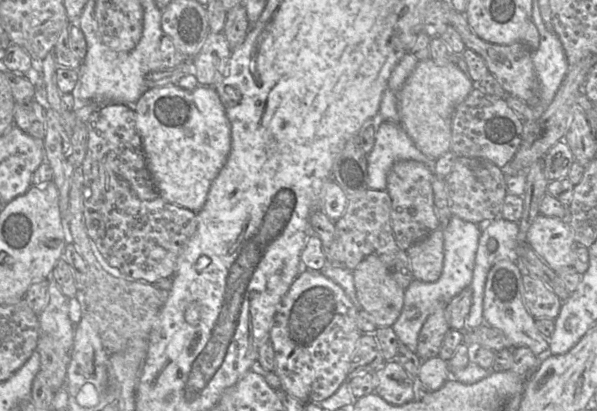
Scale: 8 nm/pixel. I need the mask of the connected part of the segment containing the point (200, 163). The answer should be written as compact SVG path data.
M177 84L149 88L134 105L134 111L147 169L156 190L167 202L199 212L231 150L231 125L217 91L203 85L193 90L182 89Z

